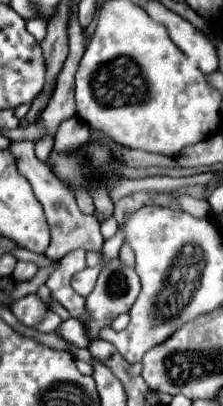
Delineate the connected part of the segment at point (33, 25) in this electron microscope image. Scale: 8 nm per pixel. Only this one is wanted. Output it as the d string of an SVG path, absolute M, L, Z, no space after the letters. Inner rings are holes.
M34 17L34 19L28 19L26 29L28 29L28 31L36 37L36 41L40 43L40 41L44 41L44 37L46 37L46 25L48 25L48 21L46 21L46 19Z

